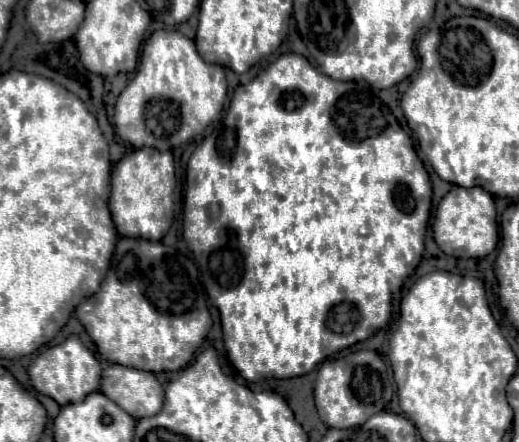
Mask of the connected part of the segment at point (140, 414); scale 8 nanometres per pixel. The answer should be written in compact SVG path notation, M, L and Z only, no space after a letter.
M110 364L102 372L100 390L136 420L154 416L162 410L164 388L152 372Z

